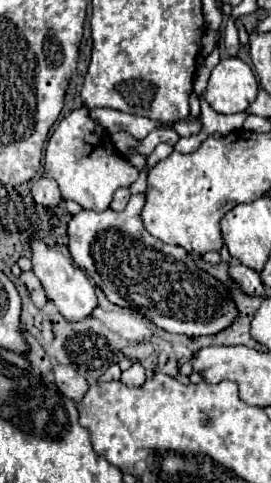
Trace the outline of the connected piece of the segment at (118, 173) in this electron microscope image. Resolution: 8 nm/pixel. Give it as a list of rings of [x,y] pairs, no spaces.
[[[80,108],[68,114],[50,136],[46,146],[46,176],[58,182],[64,198],[78,202],[84,210],[102,212],[110,206],[112,194],[118,188],[130,188],[136,182],[138,170],[120,156],[110,142],[110,134],[88,116],[88,108]]]

